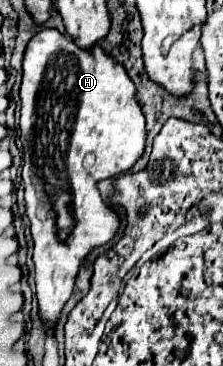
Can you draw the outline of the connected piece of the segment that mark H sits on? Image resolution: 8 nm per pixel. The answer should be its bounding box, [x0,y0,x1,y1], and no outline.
[20,28,146,330]

